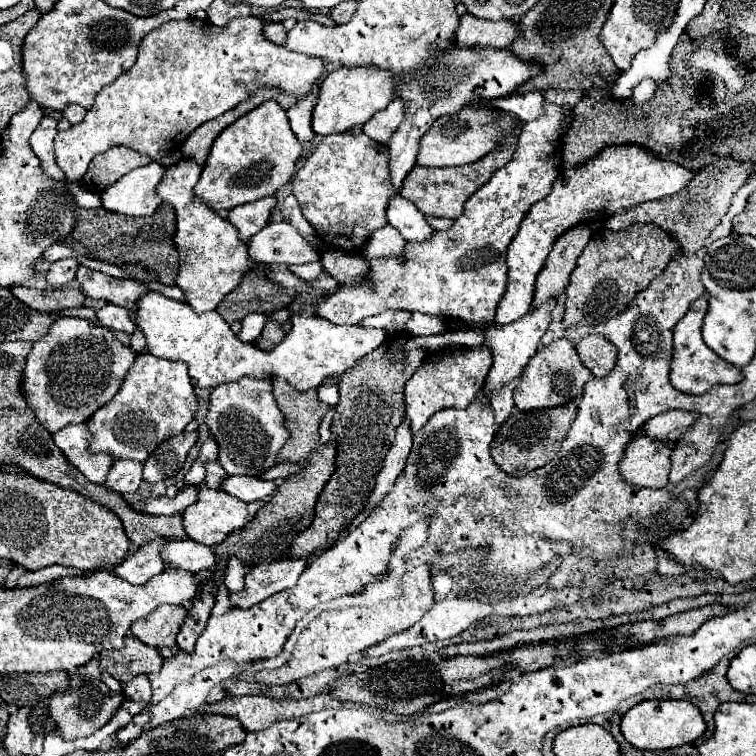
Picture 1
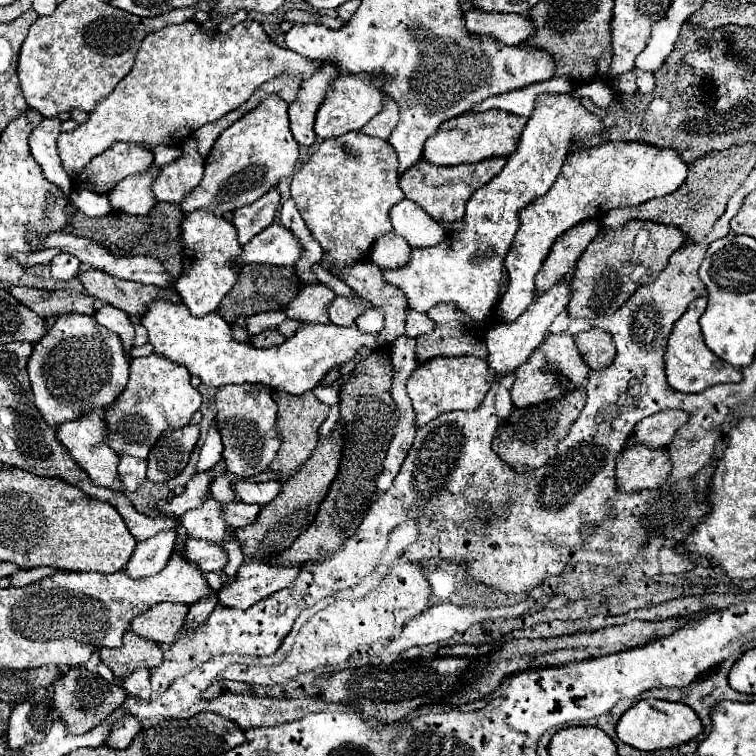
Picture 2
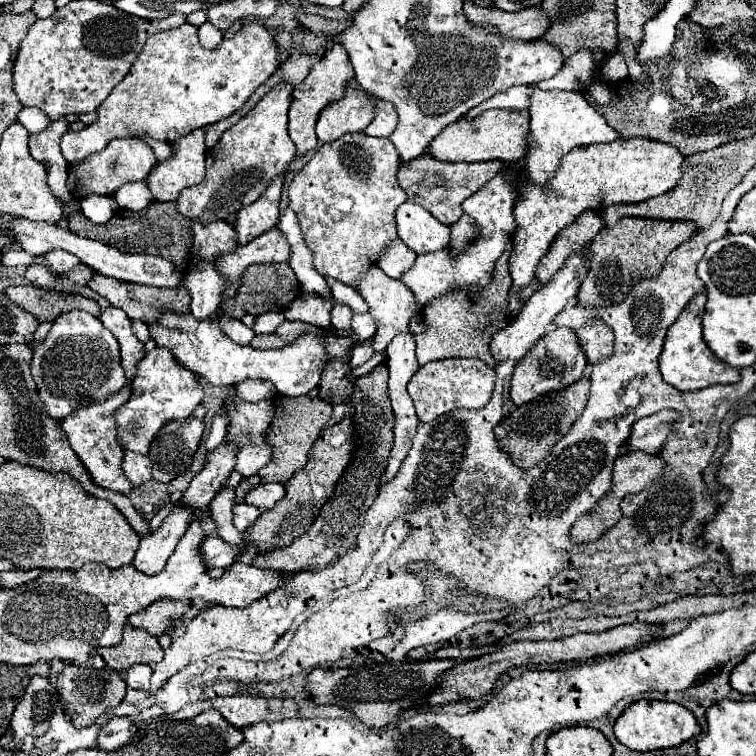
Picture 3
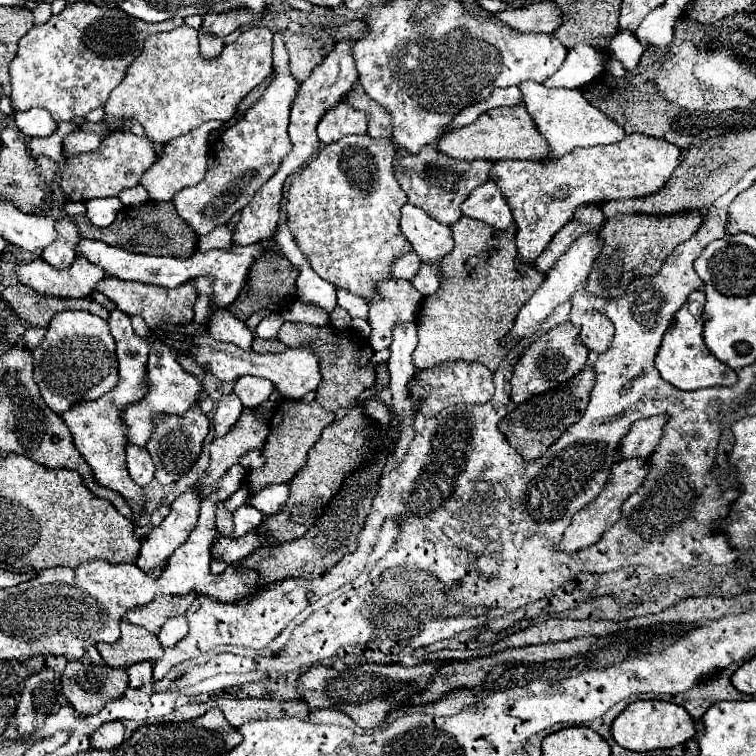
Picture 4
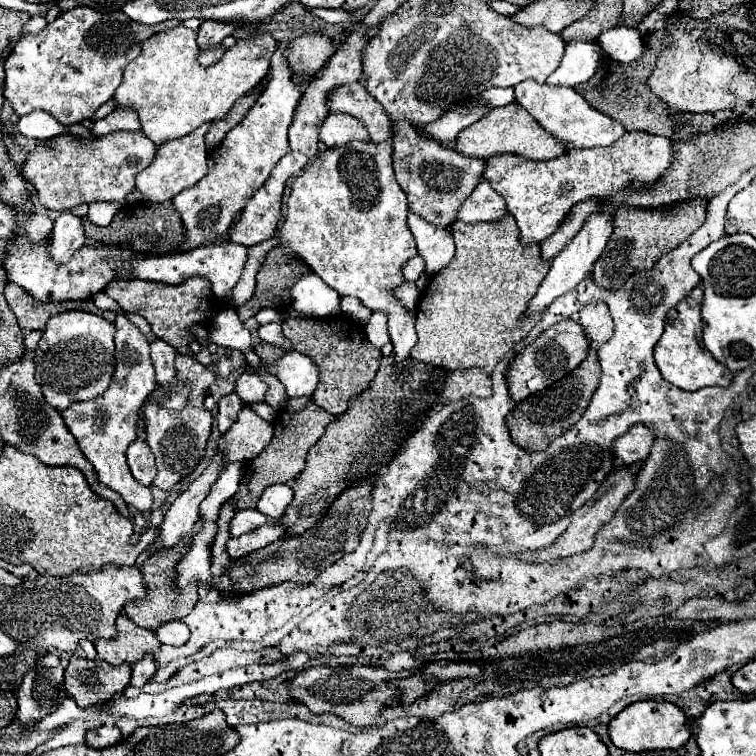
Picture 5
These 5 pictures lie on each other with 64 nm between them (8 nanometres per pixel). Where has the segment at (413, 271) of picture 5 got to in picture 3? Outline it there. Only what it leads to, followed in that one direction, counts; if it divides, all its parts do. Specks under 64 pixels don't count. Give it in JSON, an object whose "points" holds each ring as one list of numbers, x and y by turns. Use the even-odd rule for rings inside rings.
{"points":[[392,240,388,248,382,252,382,256,378,258,380,268,392,278,400,278,406,270,410,270,414,266,414,260,416,254,406,246,398,248,398,240]]}

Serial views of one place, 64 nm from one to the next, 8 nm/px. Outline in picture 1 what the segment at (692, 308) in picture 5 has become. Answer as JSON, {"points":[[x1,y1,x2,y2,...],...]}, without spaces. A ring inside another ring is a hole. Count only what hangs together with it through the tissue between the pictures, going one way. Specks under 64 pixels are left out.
{"points":[[698,298,690,304,688,314,678,322,674,332,674,358,670,368,670,382,676,390,686,394,704,394,714,384,738,384,742,382,742,372,738,366,722,360,716,352,712,352,702,340,702,322,708,310,708,300]]}

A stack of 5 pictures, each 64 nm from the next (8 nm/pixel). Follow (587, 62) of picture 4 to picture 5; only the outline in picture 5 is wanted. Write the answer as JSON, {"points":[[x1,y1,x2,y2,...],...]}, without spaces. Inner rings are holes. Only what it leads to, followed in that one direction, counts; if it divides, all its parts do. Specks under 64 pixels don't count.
{"points":[[568,42,558,69,546,80,552,86,578,86,590,80,602,64,604,50,590,42]]}

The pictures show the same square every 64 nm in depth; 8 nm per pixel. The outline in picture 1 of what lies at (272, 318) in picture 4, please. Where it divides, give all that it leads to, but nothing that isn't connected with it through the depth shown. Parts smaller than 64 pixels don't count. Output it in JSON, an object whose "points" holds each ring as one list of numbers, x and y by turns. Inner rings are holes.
{"points":[[248,314,240,320,242,328,238,332,238,338,242,342,250,342,254,344,256,338,262,334,262,328,264,328,264,322,266,322,266,314]]}

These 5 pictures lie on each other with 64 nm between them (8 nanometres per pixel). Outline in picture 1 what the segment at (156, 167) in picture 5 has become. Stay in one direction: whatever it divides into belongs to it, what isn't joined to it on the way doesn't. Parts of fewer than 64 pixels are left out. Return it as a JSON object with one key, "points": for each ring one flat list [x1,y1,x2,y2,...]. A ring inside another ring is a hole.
{"points":[[180,160,178,164,166,168,166,174,158,186,158,196,176,210,174,244,180,256,176,286,184,290,186,302,198,314,216,310,222,298,240,284,242,276,250,268,254,268,248,256,248,246,238,238,238,228,210,210,202,198,196,198,194,186,200,178,200,172,202,170,198,164,194,164,194,160]]}

